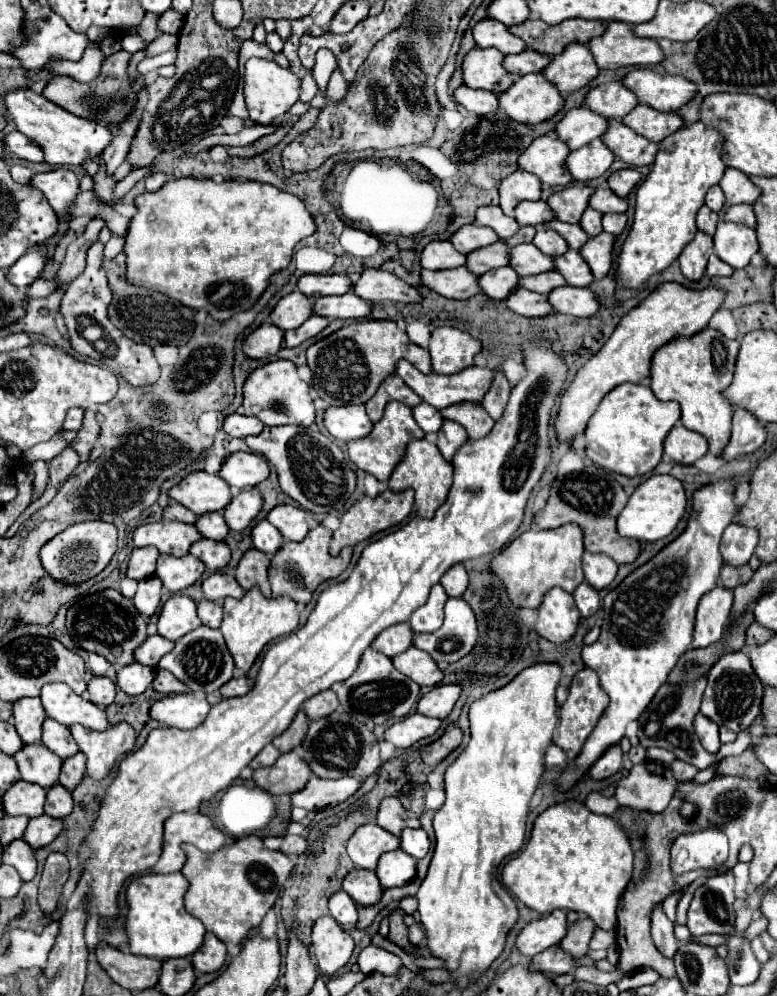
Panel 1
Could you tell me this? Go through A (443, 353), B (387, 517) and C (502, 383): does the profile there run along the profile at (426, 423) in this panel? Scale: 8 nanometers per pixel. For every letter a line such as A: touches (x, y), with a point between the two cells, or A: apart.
A: apart
B: apart
C: apart

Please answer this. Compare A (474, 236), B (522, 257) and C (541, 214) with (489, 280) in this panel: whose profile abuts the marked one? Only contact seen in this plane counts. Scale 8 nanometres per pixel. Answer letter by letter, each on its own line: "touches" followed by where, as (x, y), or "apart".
A: apart
B: touches (514, 270)
C: apart

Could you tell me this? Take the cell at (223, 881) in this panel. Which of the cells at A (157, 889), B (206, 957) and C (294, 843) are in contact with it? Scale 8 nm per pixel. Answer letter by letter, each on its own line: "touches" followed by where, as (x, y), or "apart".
A: touches (184, 904)
B: touches (216, 936)
C: touches (286, 854)

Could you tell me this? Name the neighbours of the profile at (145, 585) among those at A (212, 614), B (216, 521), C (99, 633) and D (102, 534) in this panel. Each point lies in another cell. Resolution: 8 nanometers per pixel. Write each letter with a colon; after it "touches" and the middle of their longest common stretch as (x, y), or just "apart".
A: apart
B: apart
C: touches (138, 610)
D: apart

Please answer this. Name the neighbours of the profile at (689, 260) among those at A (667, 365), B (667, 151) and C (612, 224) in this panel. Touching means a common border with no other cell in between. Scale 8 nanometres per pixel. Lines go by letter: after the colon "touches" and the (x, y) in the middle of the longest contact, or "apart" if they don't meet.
A: apart
B: touches (686, 244)
C: apart

